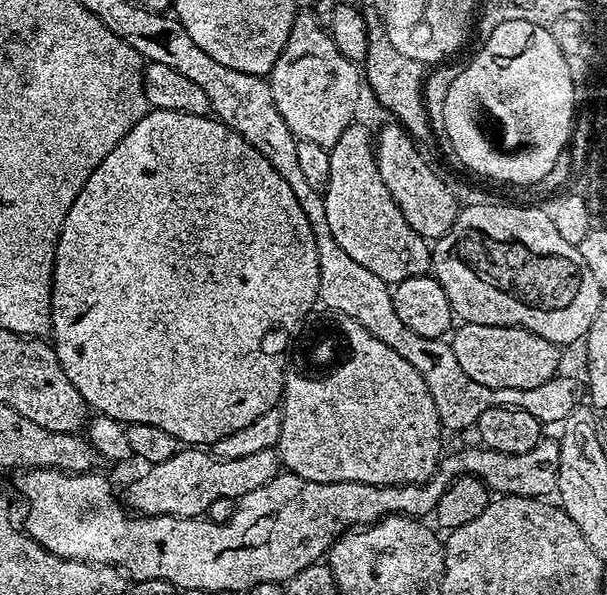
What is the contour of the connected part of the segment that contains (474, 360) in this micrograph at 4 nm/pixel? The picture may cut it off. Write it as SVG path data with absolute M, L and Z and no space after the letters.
M462 323L459 326L459 329L457 326L453 330L452 344L456 360L460 362L460 371L464 371L468 379L484 383L484 387L540 387L540 383L548 383L548 379L559 372L558 364L562 361L563 350L532 331L480 323Z

